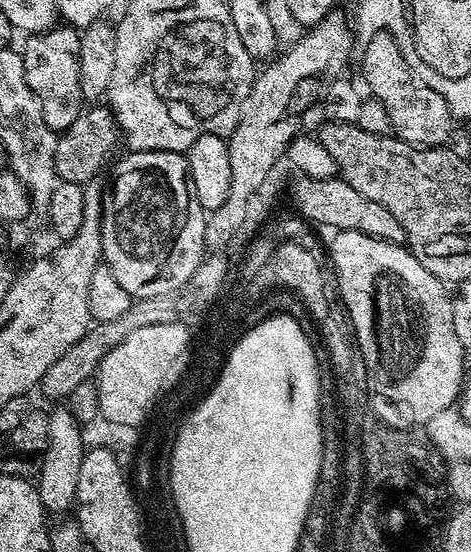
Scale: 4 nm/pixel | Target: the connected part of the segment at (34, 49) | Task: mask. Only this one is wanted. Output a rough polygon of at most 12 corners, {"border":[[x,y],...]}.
{"border":[[59,23],[21,48],[43,122],[68,129],[85,108],[80,30]]}

